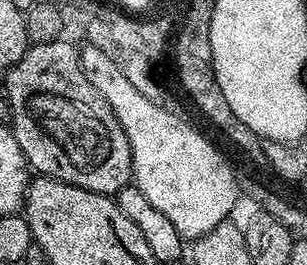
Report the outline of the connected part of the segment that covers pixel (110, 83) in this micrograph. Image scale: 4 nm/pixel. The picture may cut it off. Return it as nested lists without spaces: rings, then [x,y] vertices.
[[[85,41],[80,44],[81,68],[91,81],[95,93],[107,101],[107,105],[115,113],[123,133],[127,133],[127,141],[131,145],[131,157],[133,158],[133,183],[163,213],[171,220],[171,225],[179,229],[182,240],[196,241],[200,235],[211,233],[215,225],[226,222],[233,211],[233,206],[239,202],[237,185],[238,176],[229,168],[229,163],[209,144],[205,135],[200,135],[189,123],[184,123],[177,115],[172,115],[156,99],[148,99],[134,88],[127,77],[120,62],[113,60],[110,52],[103,48],[97,48],[91,42]]]

